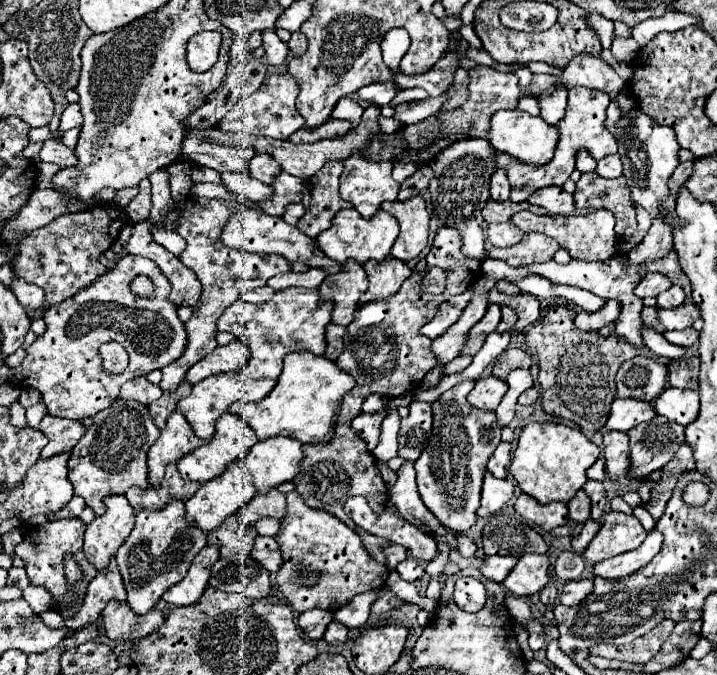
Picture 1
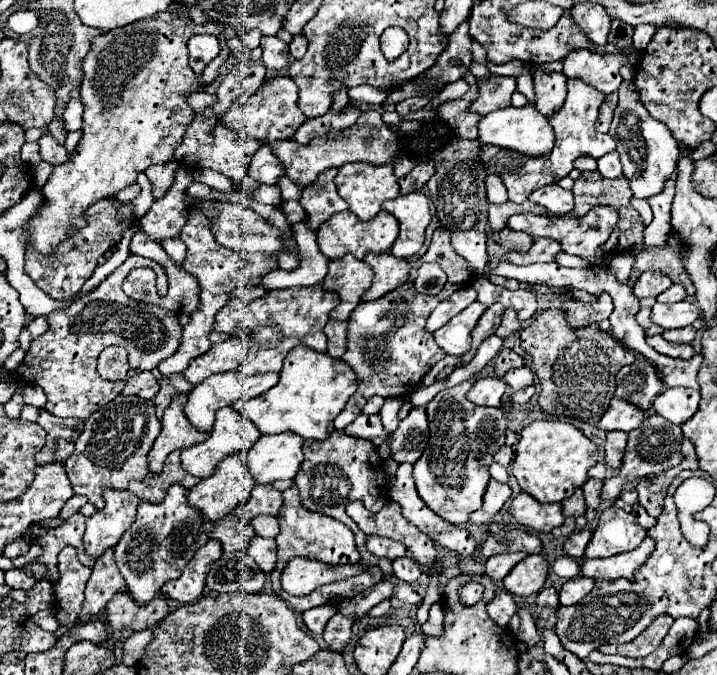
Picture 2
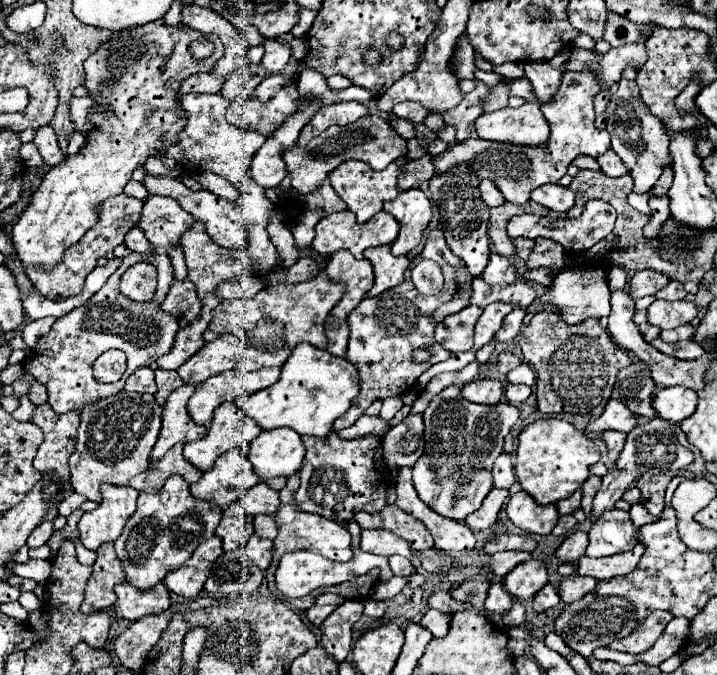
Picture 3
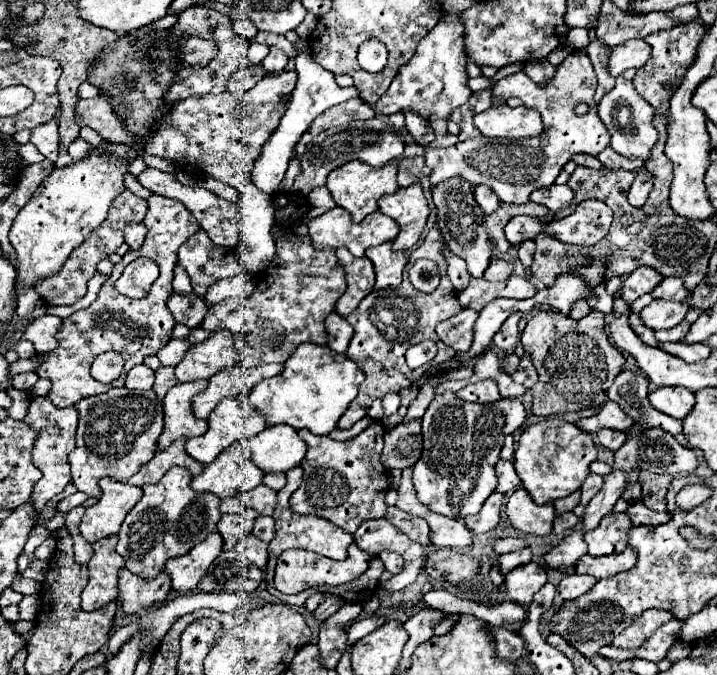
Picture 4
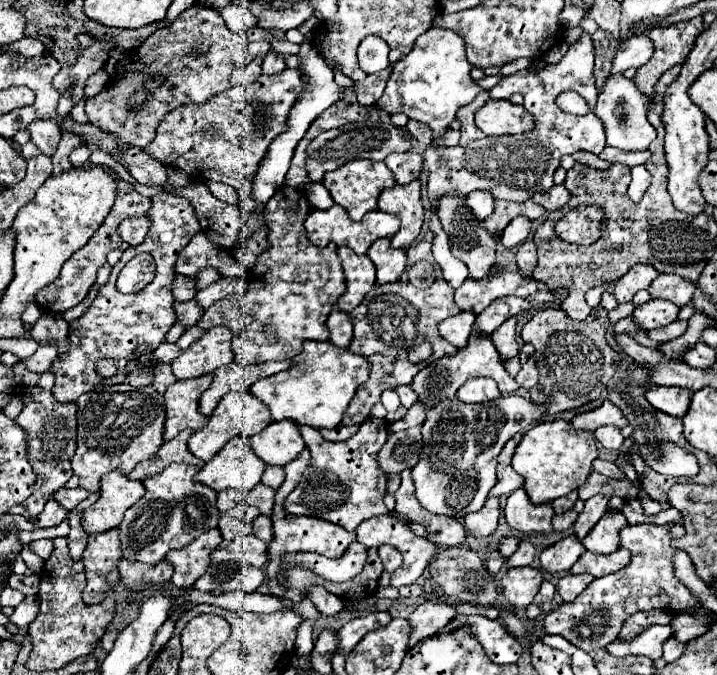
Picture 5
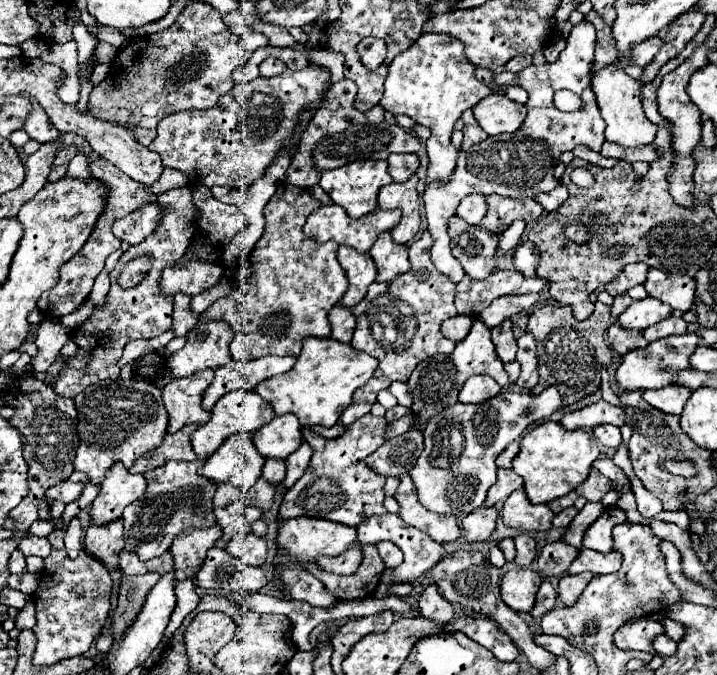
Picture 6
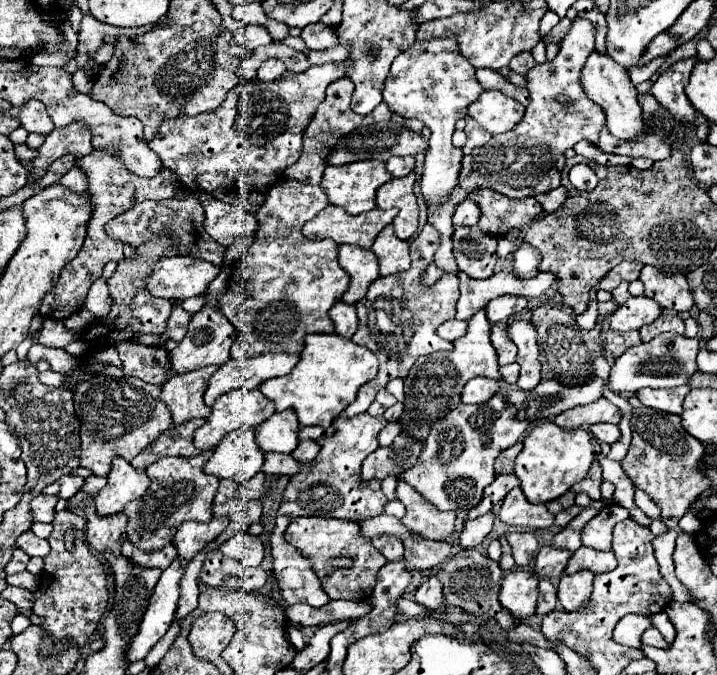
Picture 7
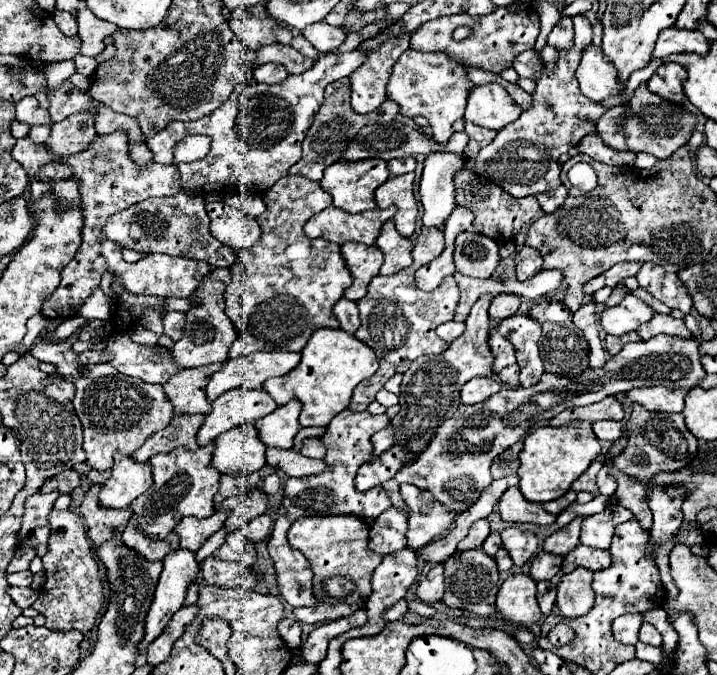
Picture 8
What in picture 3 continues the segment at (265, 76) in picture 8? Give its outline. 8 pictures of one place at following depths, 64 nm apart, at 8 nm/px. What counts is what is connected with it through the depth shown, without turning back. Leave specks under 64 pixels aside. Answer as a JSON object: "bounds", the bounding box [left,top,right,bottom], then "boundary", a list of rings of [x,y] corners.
{"bounds":[262,40,290,72],"boundary":[[[266,40],[264,42],[264,58],[262,58],[262,66],[268,70],[268,72],[282,72],[286,68],[286,64],[290,62],[290,48],[288,46],[282,46],[280,42],[274,42],[274,40]]]}

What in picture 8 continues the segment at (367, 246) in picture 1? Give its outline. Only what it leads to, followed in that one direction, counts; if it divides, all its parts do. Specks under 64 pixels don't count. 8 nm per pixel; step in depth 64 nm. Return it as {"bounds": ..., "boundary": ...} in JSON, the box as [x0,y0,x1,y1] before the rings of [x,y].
{"bounds":[304,206,396,246],"boundary":[[[330,206],[312,216],[304,224],[304,232],[308,238],[324,238],[334,244],[362,242],[372,246],[376,242],[376,236],[380,234],[382,224],[390,220],[396,214],[396,210],[396,206],[390,206],[386,210],[374,208],[360,214],[348,214]]]}

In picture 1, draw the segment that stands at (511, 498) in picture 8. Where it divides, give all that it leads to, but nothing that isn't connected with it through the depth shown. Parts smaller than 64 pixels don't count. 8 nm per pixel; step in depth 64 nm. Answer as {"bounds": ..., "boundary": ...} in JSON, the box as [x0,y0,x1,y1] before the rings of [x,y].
{"bounds":[514,494,568,530],"boundary":[[[520,494],[514,510],[528,522],[532,522],[534,526],[542,528],[542,530],[552,530],[556,526],[562,526],[568,522],[568,508],[562,502],[554,502],[554,504],[540,504],[536,502],[532,496],[528,494]]]}

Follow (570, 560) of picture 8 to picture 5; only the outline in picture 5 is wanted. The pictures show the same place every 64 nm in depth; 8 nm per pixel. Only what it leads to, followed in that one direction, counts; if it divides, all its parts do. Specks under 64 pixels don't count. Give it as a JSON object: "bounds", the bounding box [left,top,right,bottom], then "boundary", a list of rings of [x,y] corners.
{"bounds":[570,548,630,578],"boundary":[[[618,548],[612,554],[594,554],[594,552],[584,552],[578,562],[570,568],[572,574],[582,574],[588,572],[596,578],[606,576],[606,574],[614,574],[620,568],[624,568],[630,562],[630,552],[624,548]]]}

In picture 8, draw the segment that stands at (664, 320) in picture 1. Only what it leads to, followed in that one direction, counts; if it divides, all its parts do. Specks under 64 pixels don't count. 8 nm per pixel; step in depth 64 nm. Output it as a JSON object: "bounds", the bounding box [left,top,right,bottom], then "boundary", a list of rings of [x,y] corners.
{"bounds":[598,294,654,336],"boundary":[[[628,294],[628,296],[624,296],[624,300],[618,306],[602,310],[598,314],[598,318],[600,318],[600,326],[606,334],[622,336],[626,332],[636,330],[640,324],[648,322],[652,318],[652,314],[654,314],[654,310],[648,304],[644,304],[636,296]]]}

